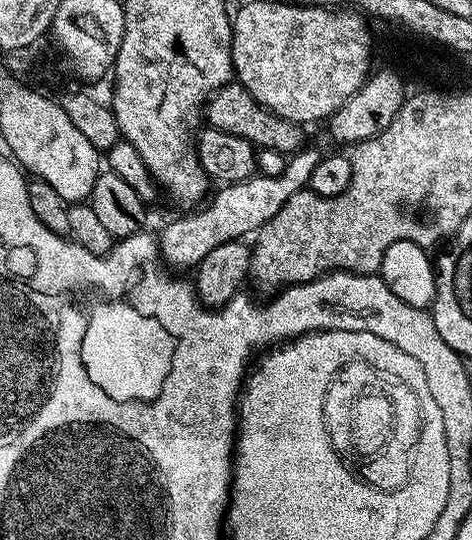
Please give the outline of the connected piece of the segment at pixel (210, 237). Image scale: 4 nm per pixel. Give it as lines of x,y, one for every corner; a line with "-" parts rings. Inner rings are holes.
300,149
288,158
285,169
279,175
256,173
240,183
220,186
219,192
216,195
214,192
198,209
182,214
185,216
165,224
163,232
158,232
157,242
162,262
172,268
175,266
194,269
199,266
205,253
217,249
217,245
225,245
234,239
242,240
247,237
243,235
254,236
275,214
281,213
285,201
289,201
293,193
307,187
309,177
320,158
320,152

